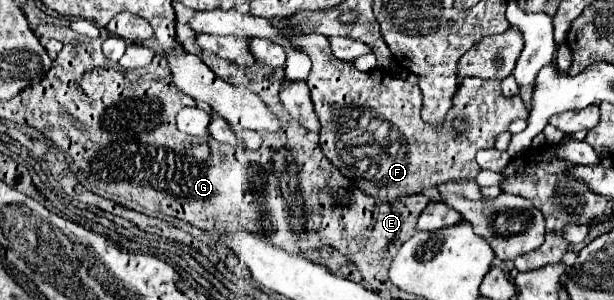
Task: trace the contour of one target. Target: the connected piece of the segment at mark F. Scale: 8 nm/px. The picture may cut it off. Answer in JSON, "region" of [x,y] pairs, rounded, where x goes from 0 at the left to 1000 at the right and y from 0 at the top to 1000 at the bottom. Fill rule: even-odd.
{"region":[[[458,60],[458,67],[441,67],[441,80],[464,120],[474,133],[474,147],[480,160],[487,160],[490,173],[497,173],[507,207],[507,247],[500,260],[500,287],[507,300],[507,333],[513,347],[513,373],[520,387],[523,407],[523,500],[529,507],[533,533],[539,533],[539,547],[549,553],[549,567],[555,567],[565,593],[572,593],[594,647],[611,653],[617,667],[643,667],[653,653],[669,653],[679,647],[692,627],[705,627],[725,600],[738,600],[738,593],[774,593],[780,580],[780,547],[774,540],[774,513],[783,493],[800,493],[806,480],[809,447],[822,440],[829,427],[829,413],[839,393],[858,393],[862,373],[852,347],[852,333],[845,320],[839,327],[822,327],[816,313],[816,287],[809,267],[783,267],[783,260],[757,260],[738,323],[738,350],[726,383],[726,393],[717,427],[705,427],[702,413],[689,407],[686,393],[686,347],[689,347],[689,320],[686,320],[686,293],[676,280],[666,280],[663,267],[637,267],[627,260],[627,247],[621,233],[604,233],[604,240],[585,240],[578,233],[572,213],[565,213],[562,200],[549,200],[539,180],[536,160],[536,133],[523,113],[487,113],[484,100],[474,100],[471,67]],[[598,360],[604,360],[604,373],[617,373],[617,387],[624,387],[624,400],[630,400],[634,413],[643,413],[643,427],[650,427],[650,453],[653,453],[653,480],[614,480],[604,500],[598,493]],[[741,393],[757,393],[761,400],[761,440],[751,453],[738,453],[736,407]]]}

